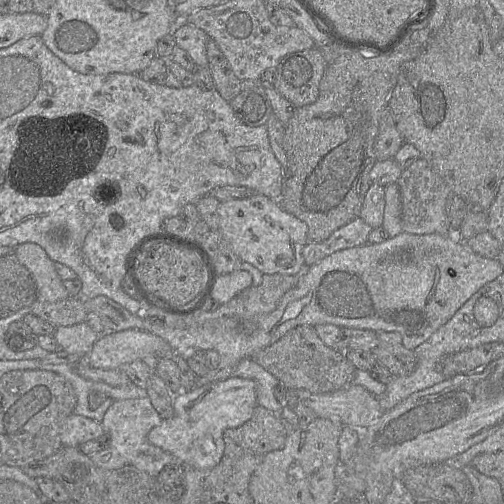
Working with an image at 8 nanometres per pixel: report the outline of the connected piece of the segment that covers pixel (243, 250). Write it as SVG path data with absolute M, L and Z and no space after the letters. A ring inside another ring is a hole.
M254 193L241 198L222 201L218 207L219 234L232 247L234 253L243 261L252 264L263 274L300 275L306 268L302 249L307 244L307 224L285 211L275 200Z

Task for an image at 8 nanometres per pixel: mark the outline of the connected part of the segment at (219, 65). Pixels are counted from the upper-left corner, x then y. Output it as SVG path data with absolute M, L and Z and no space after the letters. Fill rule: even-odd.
M210 37L207 40L207 58L215 89L227 102L230 102L242 91L241 81L234 74L216 42Z

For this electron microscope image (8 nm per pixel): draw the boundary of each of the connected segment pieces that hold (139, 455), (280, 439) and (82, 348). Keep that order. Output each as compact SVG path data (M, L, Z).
M148 397L115 400L106 411L101 422L105 433L110 437L110 446L115 448L127 461L137 469L146 472L152 478L157 478L162 469L175 462L174 457L151 444L148 441L148 433L162 423L163 419L154 409Z
M256 406L252 417L243 425L228 428L223 434L243 450L262 456L283 448L288 436L278 414L262 406Z
M84 322L73 326L56 327L54 334L59 349L69 354L78 355L83 360L86 360L98 336Z

